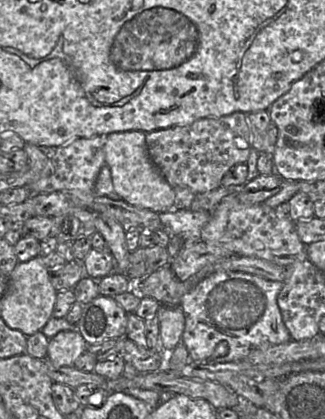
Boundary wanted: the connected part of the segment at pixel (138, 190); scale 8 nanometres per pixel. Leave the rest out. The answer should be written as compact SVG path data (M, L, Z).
M140 130L113 132L105 137L105 165L111 170L114 189L120 199L157 213L174 208L174 188L166 181L149 157L145 134Z

